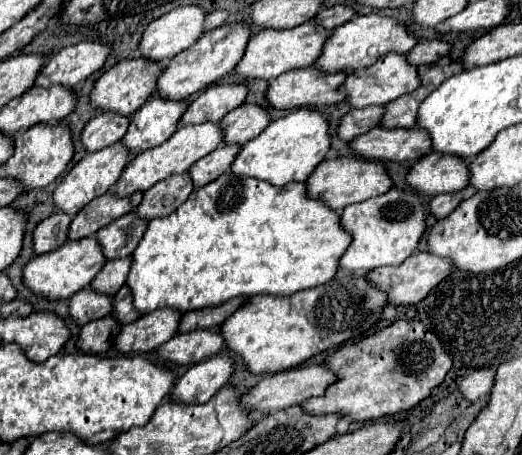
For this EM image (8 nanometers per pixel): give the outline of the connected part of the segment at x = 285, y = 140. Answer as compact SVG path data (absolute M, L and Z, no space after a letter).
M295 110L287 116L273 120L257 138L241 146L237 158L231 164L231 172L235 176L267 180L275 186L285 186L289 182L305 182L307 174L311 174L327 154L329 144L331 136L325 116L315 110Z

